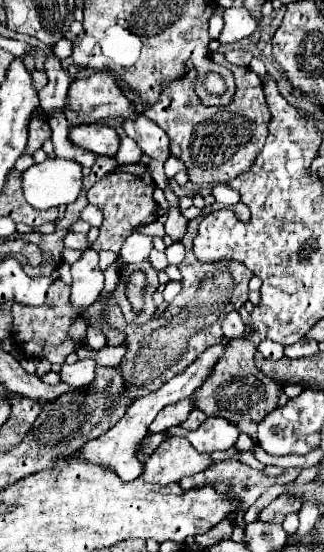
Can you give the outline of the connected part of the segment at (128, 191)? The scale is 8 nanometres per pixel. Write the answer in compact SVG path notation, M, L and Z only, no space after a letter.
M127 163L127 165L117 165L115 171L105 175L101 181L97 181L91 191L87 193L89 203L99 205L103 209L103 225L99 227L99 237L89 245L93 251L119 251L123 241L135 231L141 229L159 217L159 205L153 199L155 183L153 177L147 169L147 165L141 163Z

